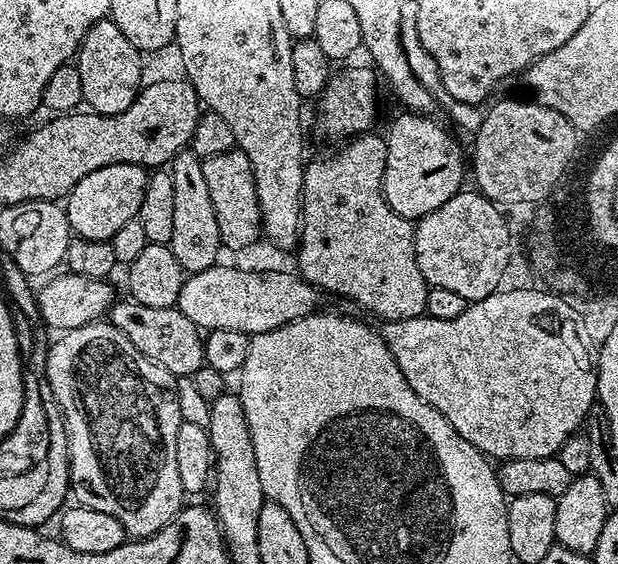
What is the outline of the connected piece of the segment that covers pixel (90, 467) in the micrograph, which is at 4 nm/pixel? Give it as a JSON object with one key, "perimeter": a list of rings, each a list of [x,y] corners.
{"perimeter":[[[100,320],[90,322],[81,328],[64,330],[58,335],[59,338],[45,354],[45,376],[57,396],[59,406],[63,410],[63,417],[67,419],[67,447],[71,453],[71,490],[76,503],[93,508],[97,512],[105,512],[113,516],[123,525],[124,531],[132,539],[147,538],[155,534],[161,528],[165,528],[178,516],[185,505],[185,495],[181,484],[181,472],[177,472],[177,428],[181,421],[179,415],[179,398],[176,390],[176,375],[171,374],[161,364],[153,364],[149,356],[141,356],[137,348],[133,348],[129,336],[125,332],[117,332],[117,328],[111,326],[110,321]]]}

